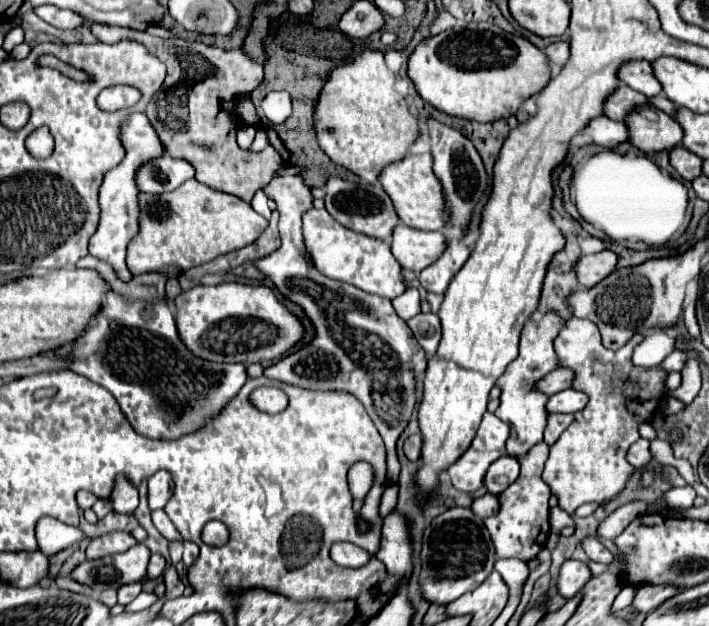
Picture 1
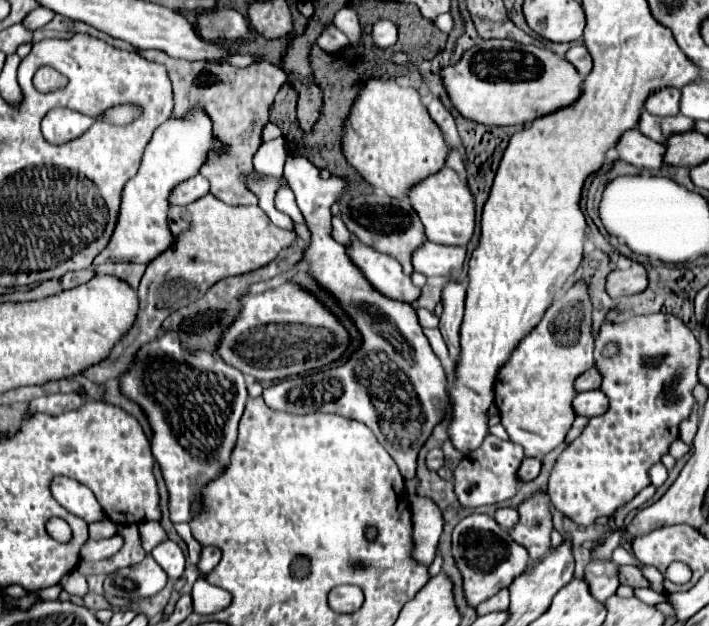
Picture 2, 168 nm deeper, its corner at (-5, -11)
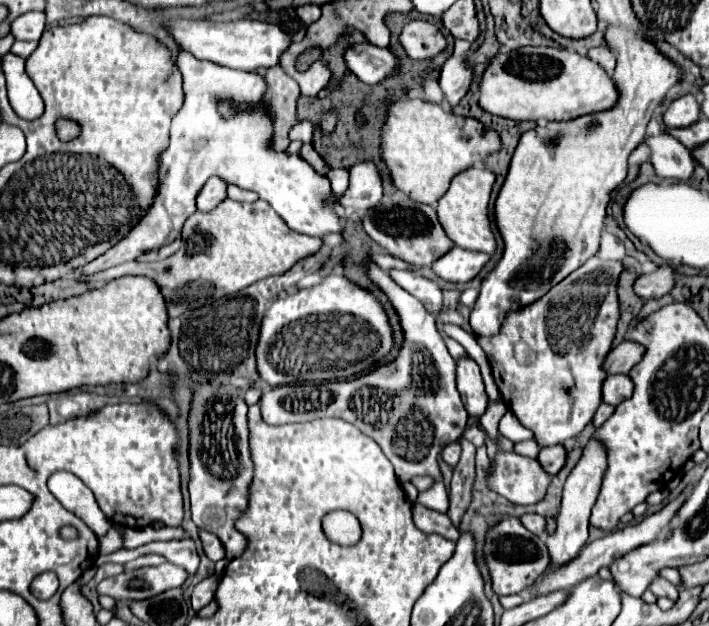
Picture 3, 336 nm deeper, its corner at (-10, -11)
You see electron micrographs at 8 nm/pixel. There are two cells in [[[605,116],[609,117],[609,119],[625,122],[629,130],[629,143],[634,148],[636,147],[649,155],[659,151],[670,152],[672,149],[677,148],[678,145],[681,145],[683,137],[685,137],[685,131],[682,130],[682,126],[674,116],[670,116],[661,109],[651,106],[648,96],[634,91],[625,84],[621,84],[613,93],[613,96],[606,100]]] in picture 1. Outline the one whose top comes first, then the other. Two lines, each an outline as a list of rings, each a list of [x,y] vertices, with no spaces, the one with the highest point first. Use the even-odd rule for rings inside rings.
[[[621,84],[613,96],[606,100],[605,116],[609,119],[625,122],[630,113],[640,106],[651,106],[650,98],[643,93],[634,91],[628,85]]]
[[[640,106],[625,119],[629,143],[649,155],[681,145],[685,131],[680,123],[654,106]]]

